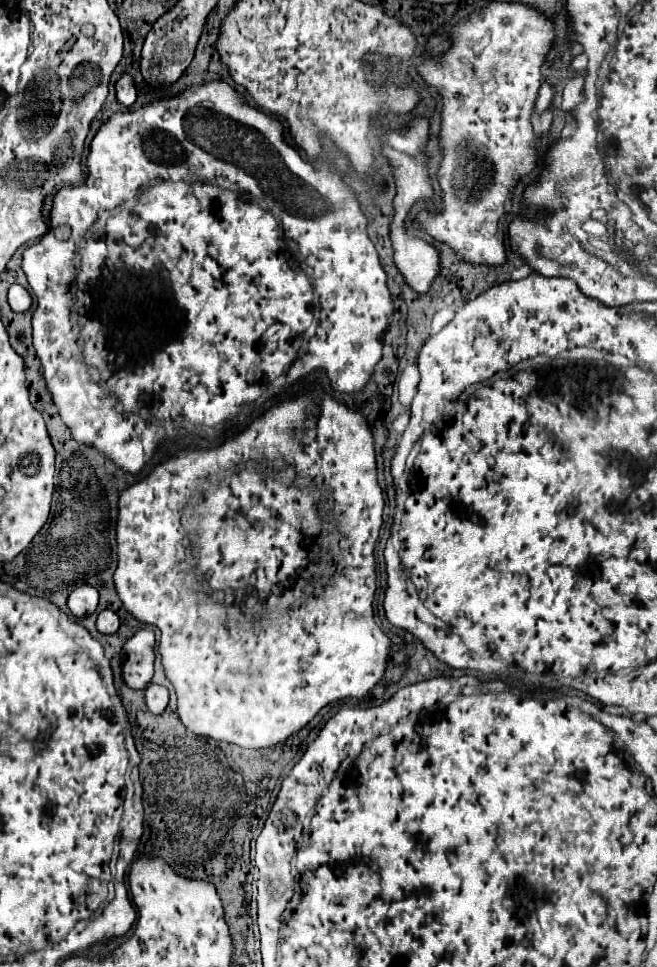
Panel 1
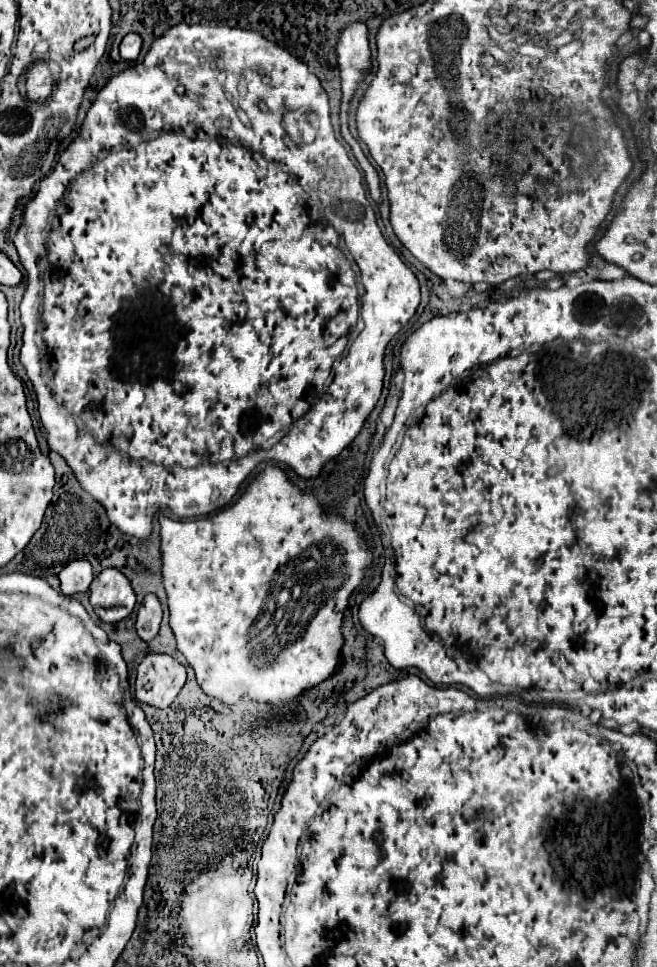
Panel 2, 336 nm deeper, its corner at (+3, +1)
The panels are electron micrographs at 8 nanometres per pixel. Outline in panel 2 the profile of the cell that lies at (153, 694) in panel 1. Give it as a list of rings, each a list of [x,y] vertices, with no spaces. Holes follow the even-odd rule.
[[[150,653],[138,665],[136,699],[152,707],[168,707],[186,683],[186,669],[174,657]]]

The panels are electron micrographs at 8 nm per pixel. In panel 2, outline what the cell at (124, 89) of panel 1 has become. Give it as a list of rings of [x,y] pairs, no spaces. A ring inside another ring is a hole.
[[[128,33],[122,43],[120,43],[120,55],[126,61],[136,61],[138,53],[140,53],[140,45],[142,45],[142,37],[138,33]]]

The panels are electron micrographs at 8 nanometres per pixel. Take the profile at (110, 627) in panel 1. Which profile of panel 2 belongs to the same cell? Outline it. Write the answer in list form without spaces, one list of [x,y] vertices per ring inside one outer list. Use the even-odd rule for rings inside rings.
[[[104,569],[90,585],[90,603],[104,623],[116,623],[132,613],[136,595],[124,573]]]

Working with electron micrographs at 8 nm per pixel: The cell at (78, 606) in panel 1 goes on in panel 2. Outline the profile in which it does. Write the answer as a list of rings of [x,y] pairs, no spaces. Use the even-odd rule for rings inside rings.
[[[74,559],[70,561],[62,571],[60,571],[60,591],[64,595],[74,595],[74,593],[82,593],[88,591],[94,573],[92,573],[92,565],[86,559]]]

